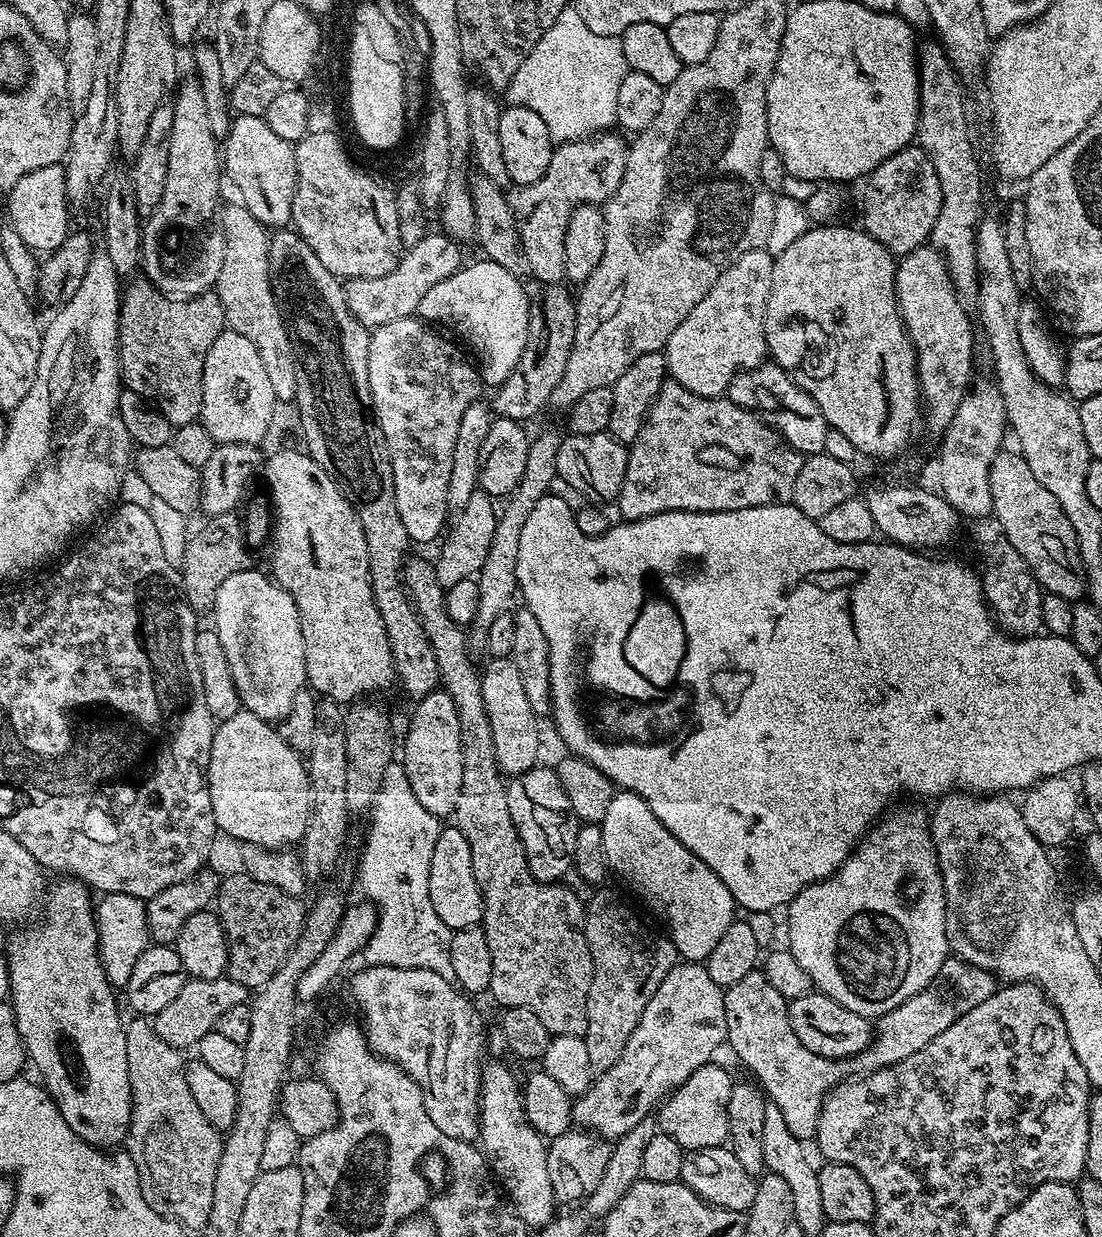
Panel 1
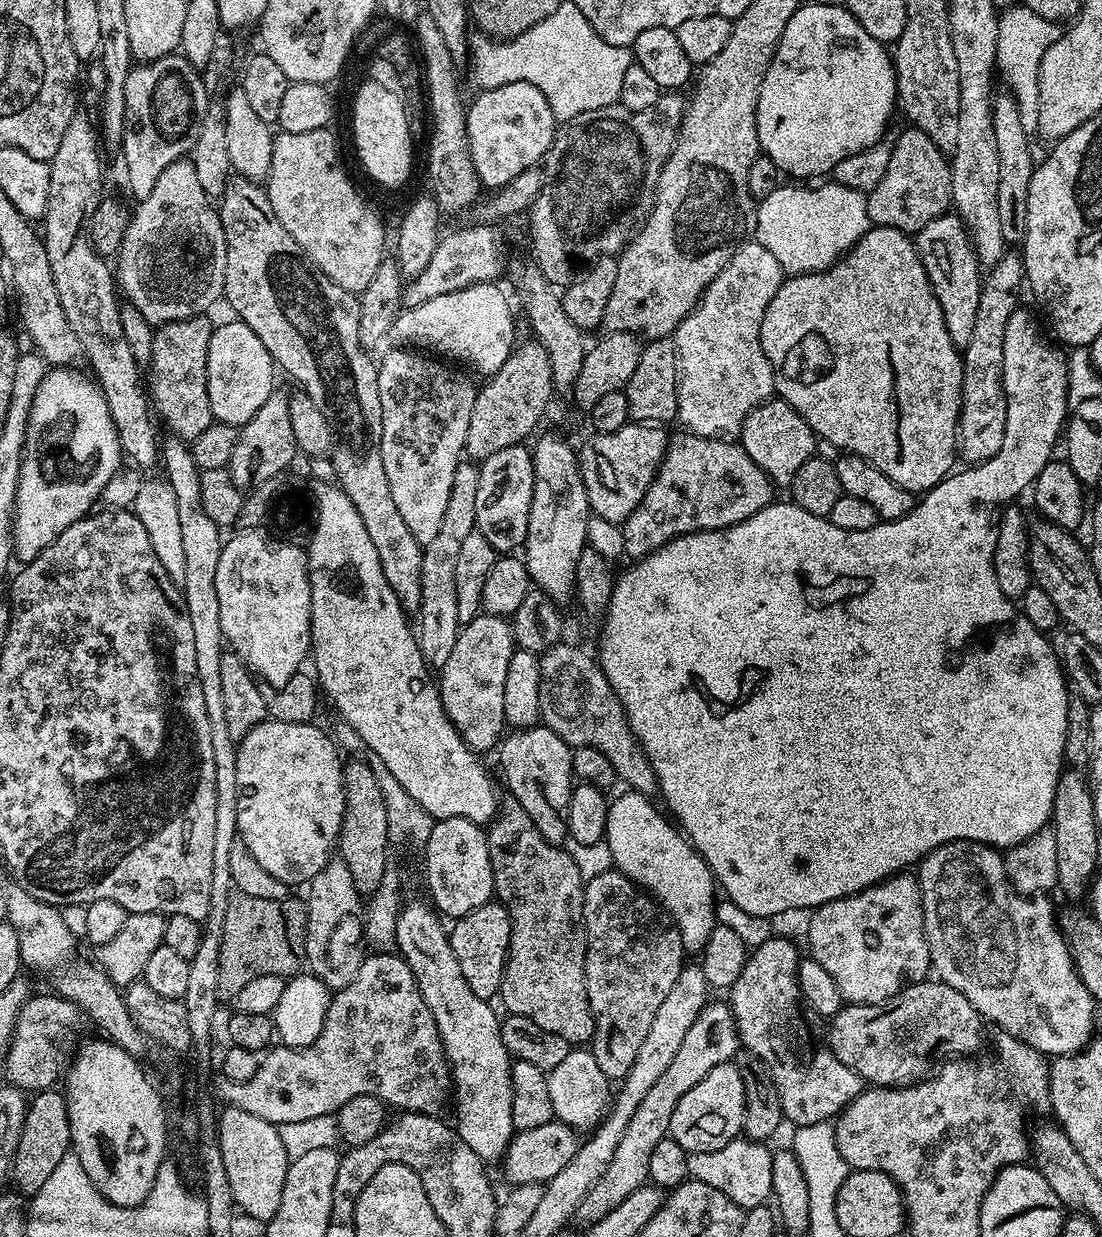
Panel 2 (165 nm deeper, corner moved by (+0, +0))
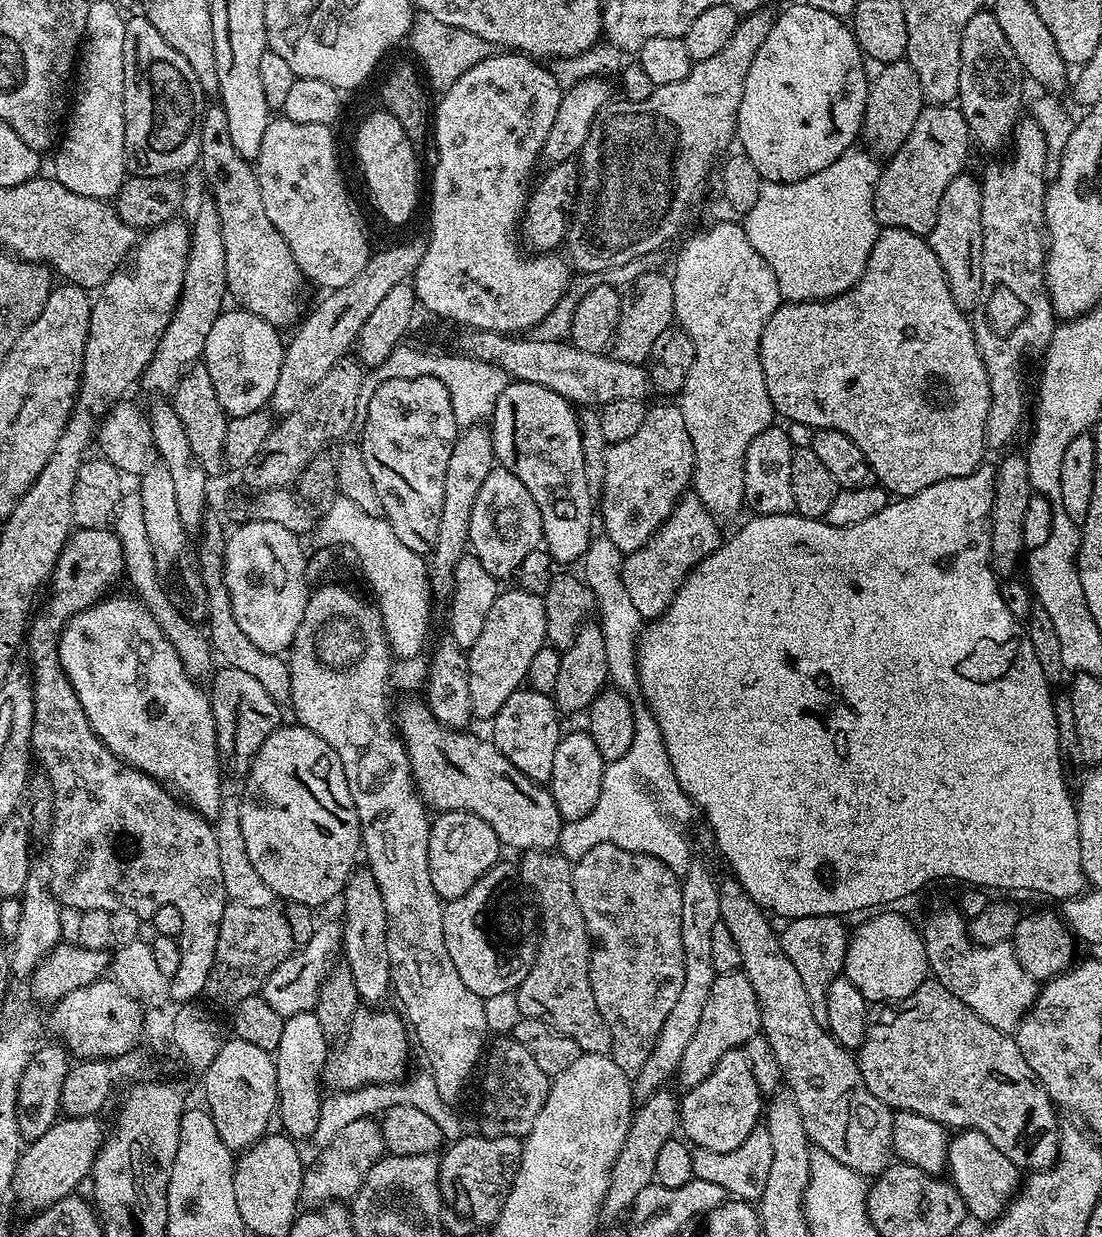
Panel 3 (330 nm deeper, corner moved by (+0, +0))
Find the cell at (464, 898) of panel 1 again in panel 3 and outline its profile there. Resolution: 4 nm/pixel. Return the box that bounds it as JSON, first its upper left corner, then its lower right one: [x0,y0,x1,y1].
[430,812,502,902]

